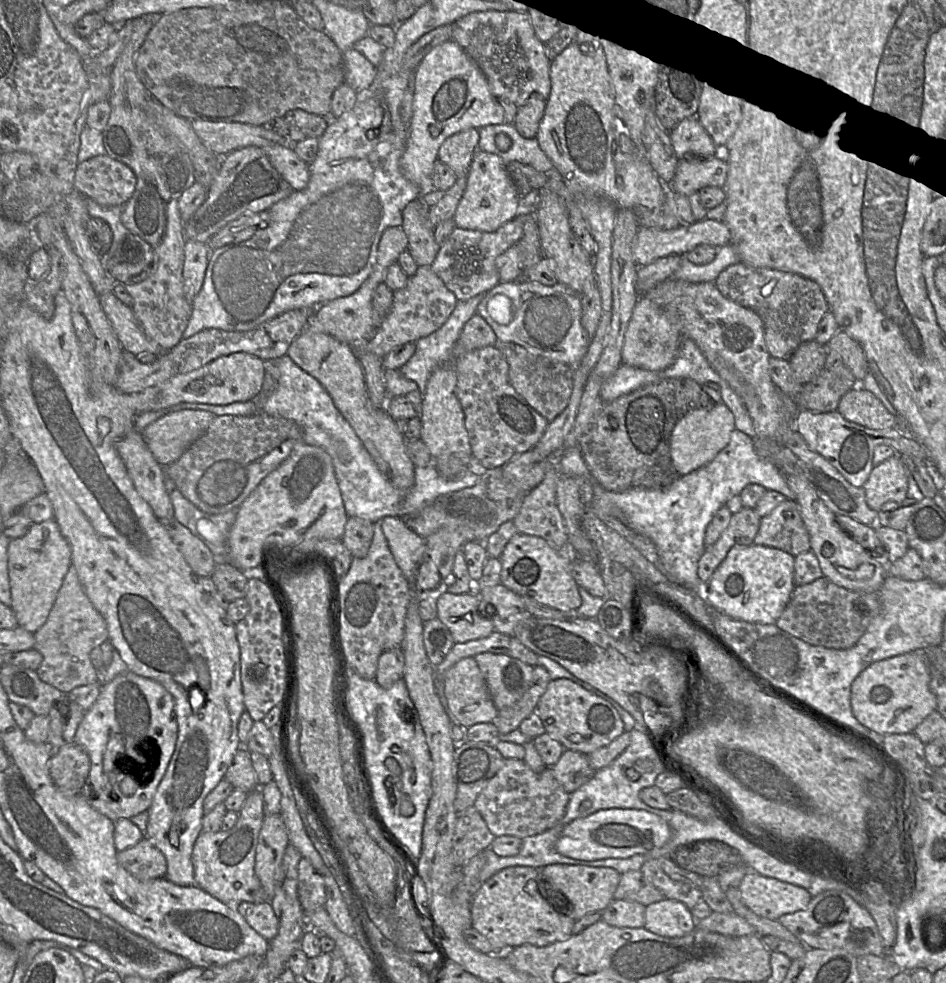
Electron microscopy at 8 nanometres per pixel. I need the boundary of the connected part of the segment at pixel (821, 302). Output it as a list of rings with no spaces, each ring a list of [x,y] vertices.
[[[738,262],[724,269],[714,284],[724,297],[759,315],[764,324],[768,353],[782,360],[789,360],[802,343],[815,339],[820,321],[830,310],[815,281],[791,272]]]

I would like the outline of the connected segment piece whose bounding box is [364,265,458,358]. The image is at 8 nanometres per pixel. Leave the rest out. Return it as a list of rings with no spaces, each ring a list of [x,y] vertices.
[[[430,265],[419,266],[417,272],[408,277],[404,288],[393,291],[392,306],[364,350],[382,358],[397,346],[430,335],[446,322],[457,302],[456,296]]]

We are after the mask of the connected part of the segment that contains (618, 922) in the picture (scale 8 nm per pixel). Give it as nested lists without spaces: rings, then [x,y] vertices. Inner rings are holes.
[[[613,899],[602,911],[602,920],[615,927],[641,928],[645,925],[645,907],[635,901]]]

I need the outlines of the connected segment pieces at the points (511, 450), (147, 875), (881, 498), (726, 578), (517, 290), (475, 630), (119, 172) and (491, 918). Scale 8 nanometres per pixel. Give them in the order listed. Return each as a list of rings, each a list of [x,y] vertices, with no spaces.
[[[496,345],[486,346],[462,354],[454,360],[457,373],[455,393],[465,415],[465,428],[478,469],[502,467],[513,457],[532,449],[543,436],[549,421],[538,413],[509,382],[509,365]]]
[[[143,838],[133,847],[117,852],[118,863],[139,880],[164,879],[167,862],[163,853]]]
[[[897,454],[874,466],[863,485],[869,508],[879,512],[885,503],[905,500],[909,475],[910,471]]]
[[[735,545],[704,585],[704,598],[712,608],[731,618],[776,624],[795,589],[794,559],[789,553],[768,546]]]
[[[528,278],[498,283],[485,293],[477,307],[482,316],[495,332],[498,342],[518,344],[532,353],[549,359],[552,363],[564,363],[577,367],[588,351],[591,339],[581,324],[581,293],[577,293],[562,283],[552,286],[531,281]]]
[[[447,591],[438,598],[437,617],[448,627],[455,643],[485,638],[495,631],[492,621],[479,614],[479,604],[480,595],[477,591],[466,594],[453,594]]]
[[[107,155],[79,163],[74,174],[74,188],[77,191],[108,207],[124,205],[135,192],[136,184],[133,170]]]
[[[507,867],[483,882],[475,893],[470,908],[471,926],[485,936],[496,951],[524,944],[546,946],[573,935],[575,920],[557,912],[538,893],[537,875],[538,869],[533,867]]]

